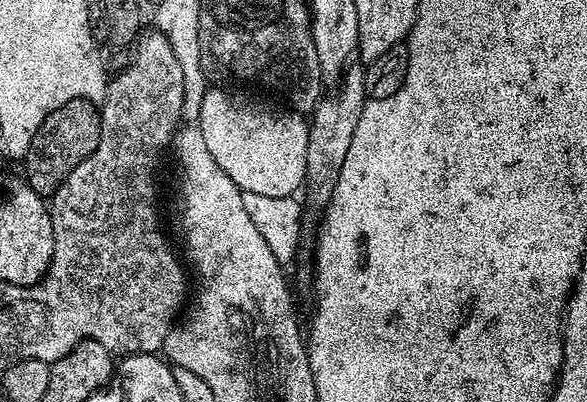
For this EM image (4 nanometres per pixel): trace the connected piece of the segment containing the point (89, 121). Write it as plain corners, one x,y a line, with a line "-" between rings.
89,99
67,101
67,105
56,107
39,125
35,137
31,137
31,145
25,149
23,178
36,195
52,197
63,185
63,181
91,153
95,153
95,145
99,145
101,136
101,113
98,104

